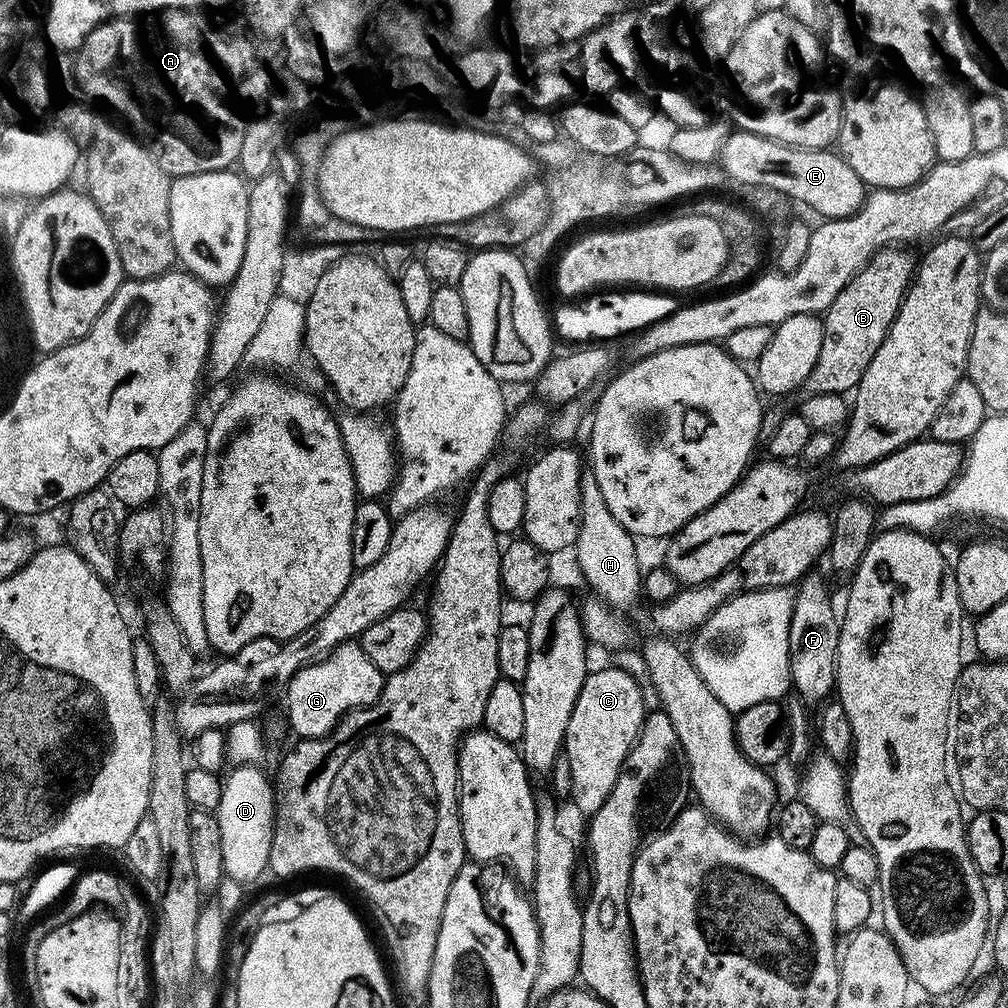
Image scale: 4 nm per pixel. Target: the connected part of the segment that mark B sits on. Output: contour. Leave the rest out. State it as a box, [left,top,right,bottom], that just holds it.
[802,246,918,395]

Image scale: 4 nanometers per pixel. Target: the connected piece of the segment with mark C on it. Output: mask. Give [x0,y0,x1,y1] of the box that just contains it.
[562,668,646,814]

